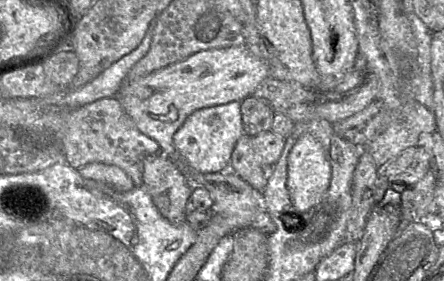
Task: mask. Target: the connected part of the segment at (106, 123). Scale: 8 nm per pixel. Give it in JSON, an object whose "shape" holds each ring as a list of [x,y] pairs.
{"shape":[[[117,97],[104,98],[92,103],[71,109],[62,136],[62,150],[65,163],[79,169],[90,163],[104,163],[121,168],[129,175],[135,186],[143,186],[143,162],[149,156],[161,154],[161,147],[152,138],[138,130],[133,120],[127,115]]]}

